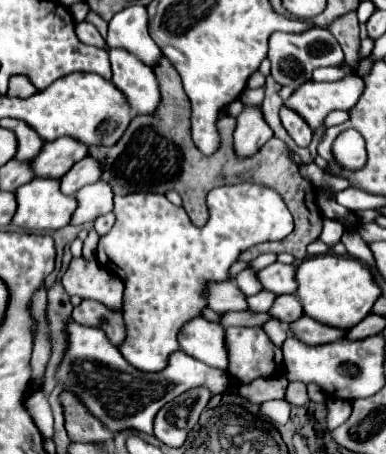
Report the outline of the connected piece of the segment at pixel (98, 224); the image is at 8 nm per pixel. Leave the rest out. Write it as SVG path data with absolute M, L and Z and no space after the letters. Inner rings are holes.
M110 212L110 214L102 214L102 216L98 216L96 220L94 220L94 228L96 228L96 232L102 236L102 234L106 234L110 228L114 225L115 215Z

